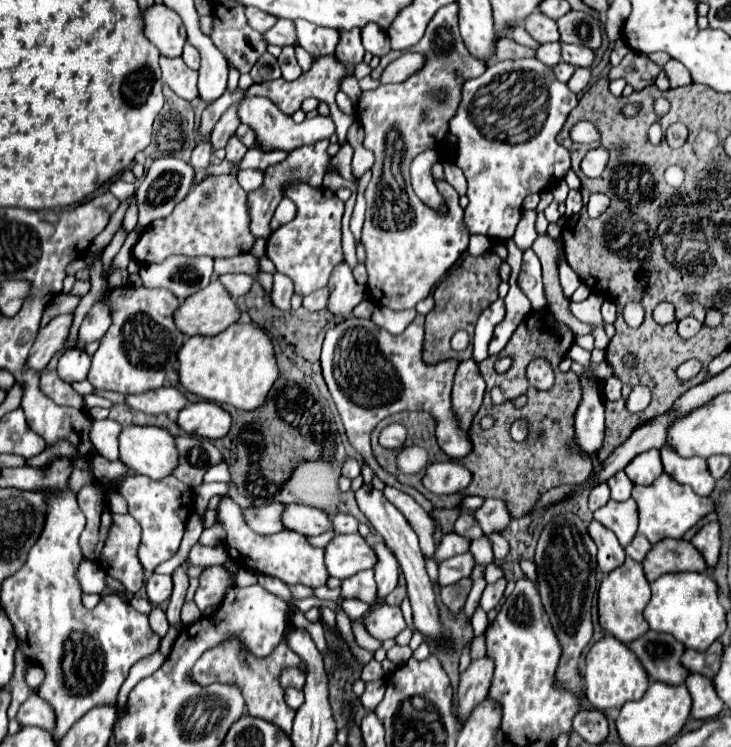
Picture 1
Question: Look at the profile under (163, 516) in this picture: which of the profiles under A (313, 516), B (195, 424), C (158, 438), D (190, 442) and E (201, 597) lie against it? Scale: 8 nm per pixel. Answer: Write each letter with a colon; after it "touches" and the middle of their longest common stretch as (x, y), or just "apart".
A: apart
B: apart
C: touches (151, 478)
D: touches (182, 482)
E: apart

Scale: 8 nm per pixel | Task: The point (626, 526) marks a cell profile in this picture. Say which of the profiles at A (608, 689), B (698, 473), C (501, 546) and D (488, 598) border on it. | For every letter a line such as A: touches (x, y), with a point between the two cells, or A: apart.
A: apart
B: apart
C: apart
D: apart

